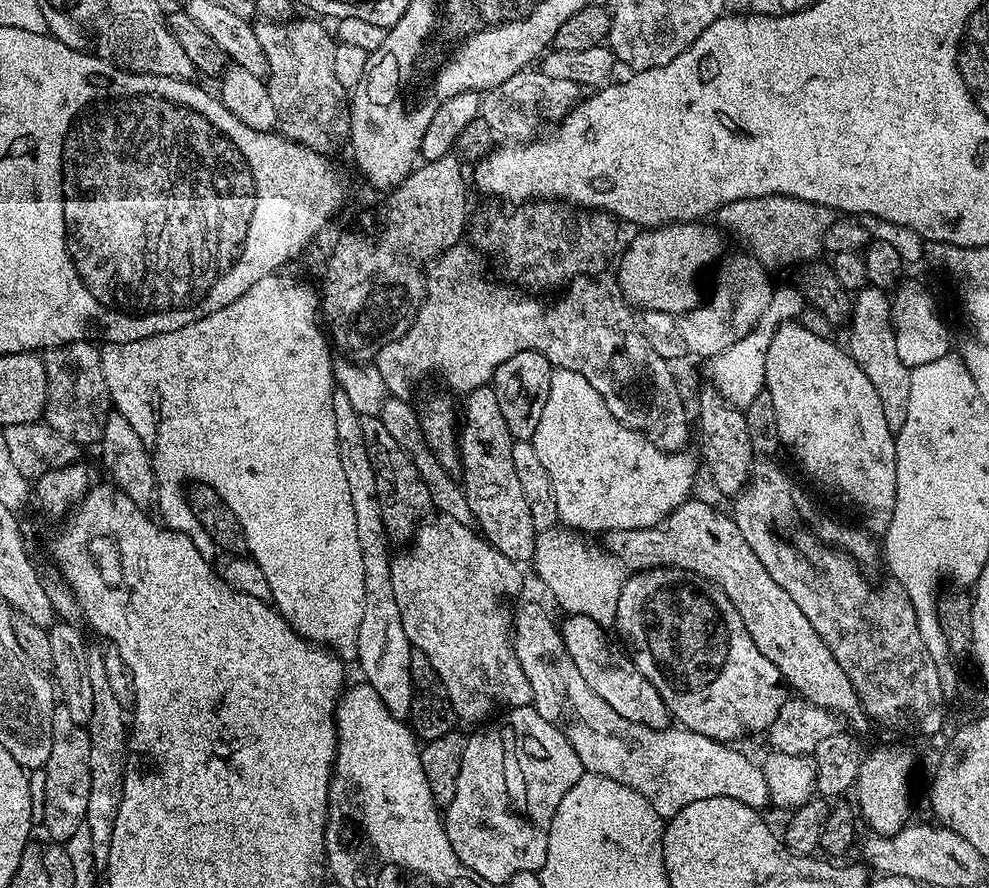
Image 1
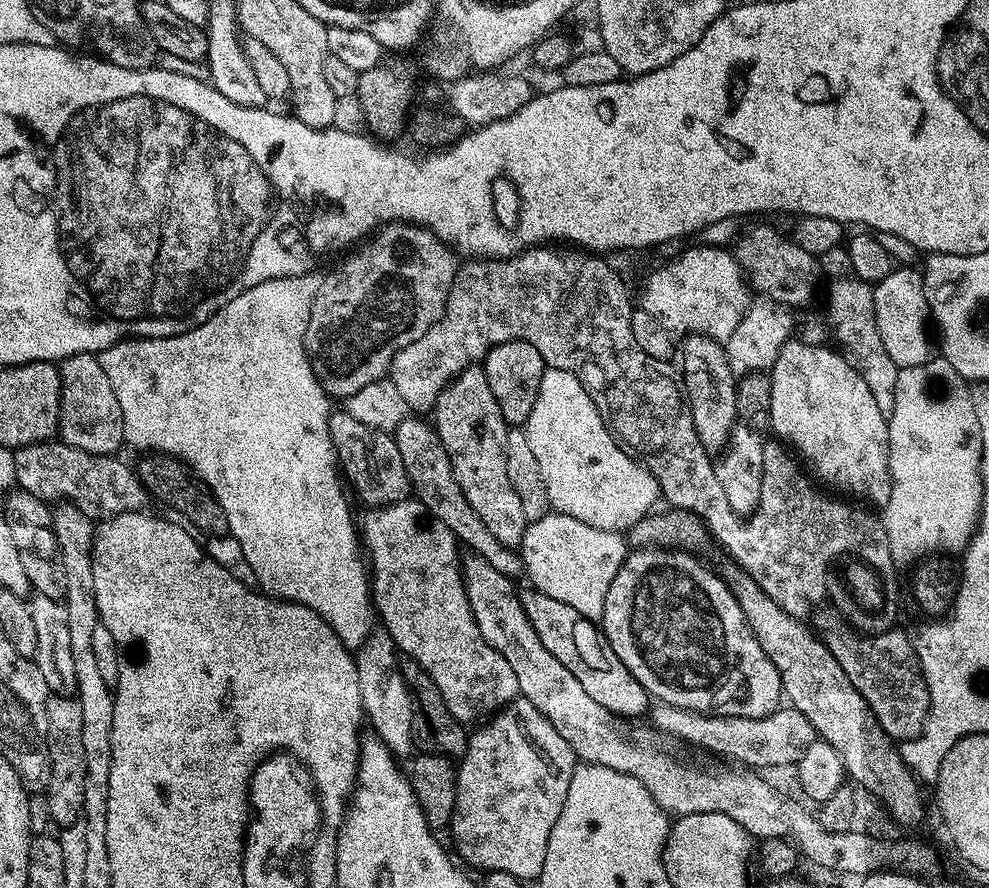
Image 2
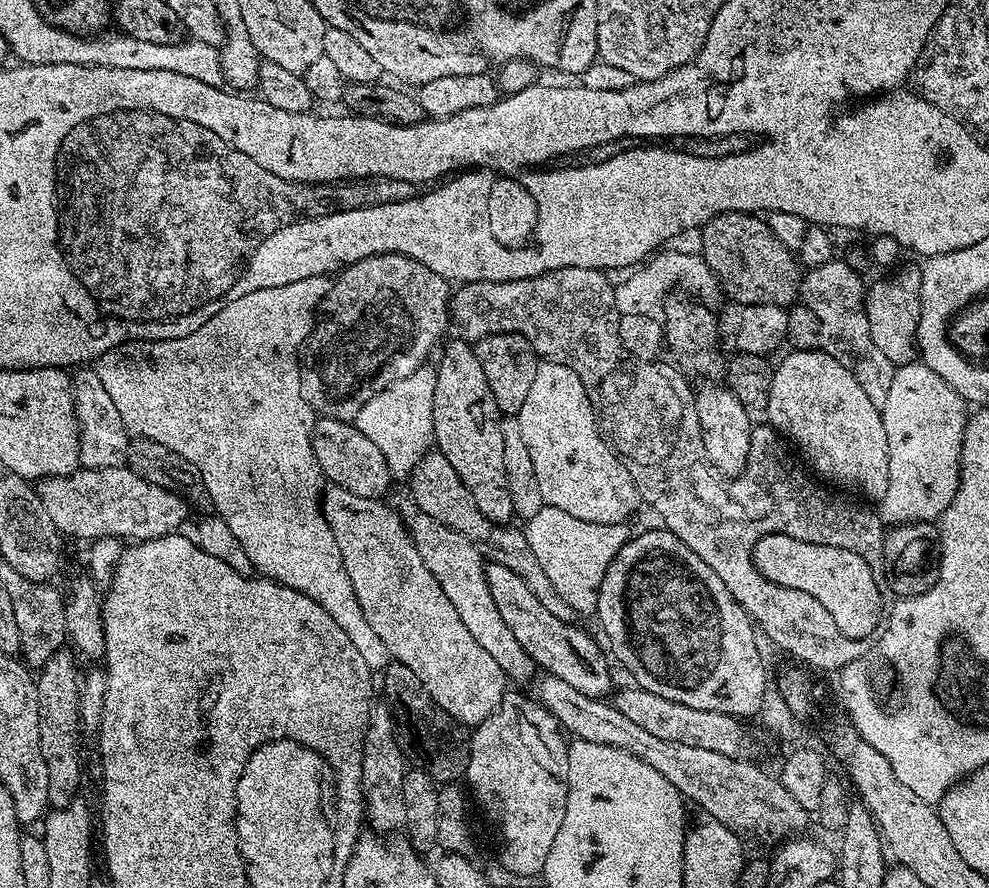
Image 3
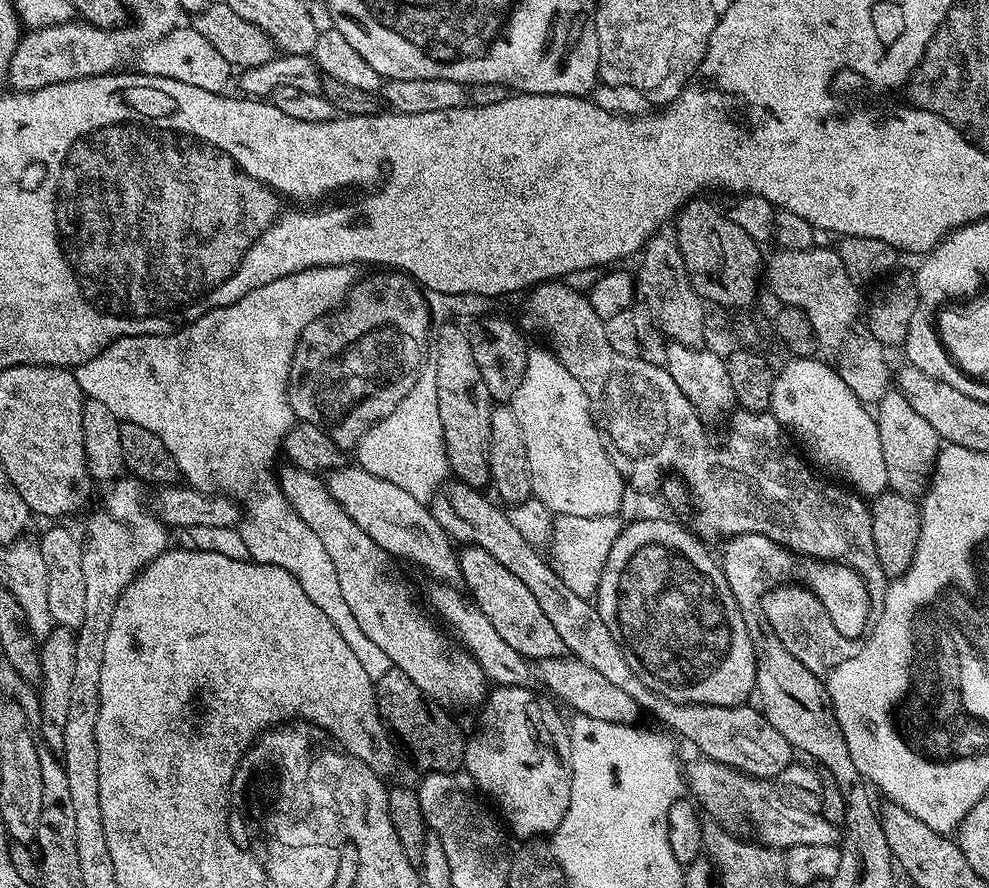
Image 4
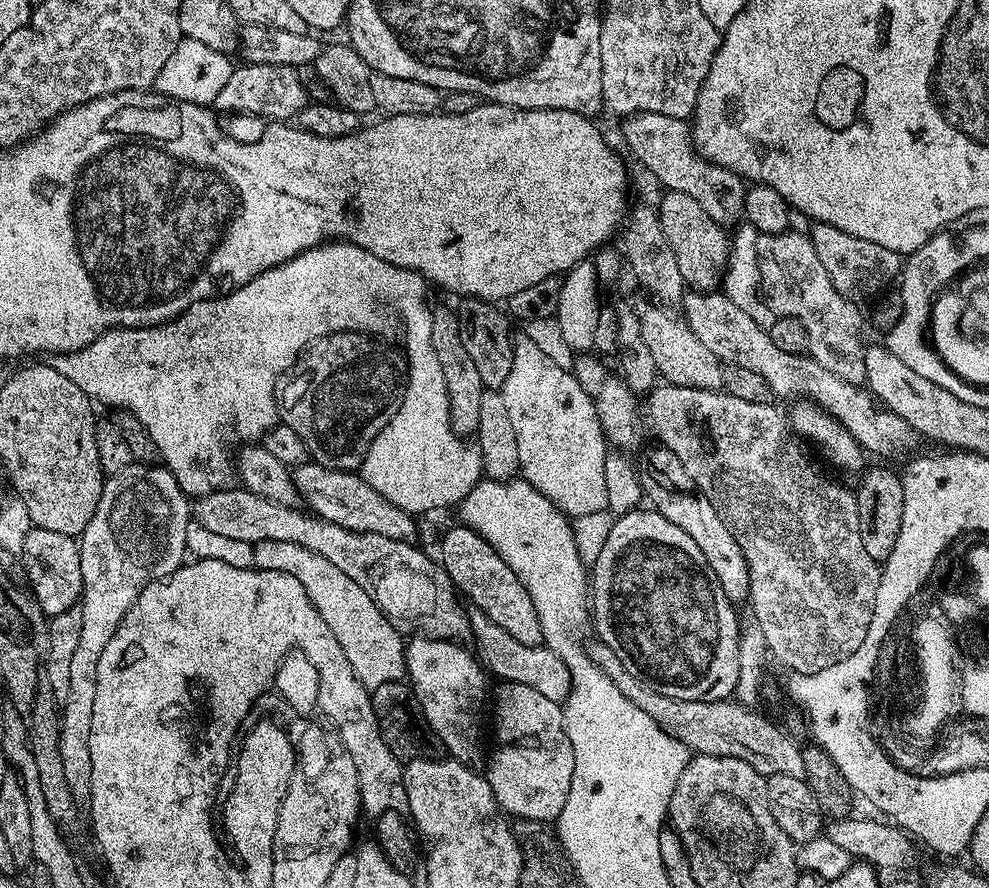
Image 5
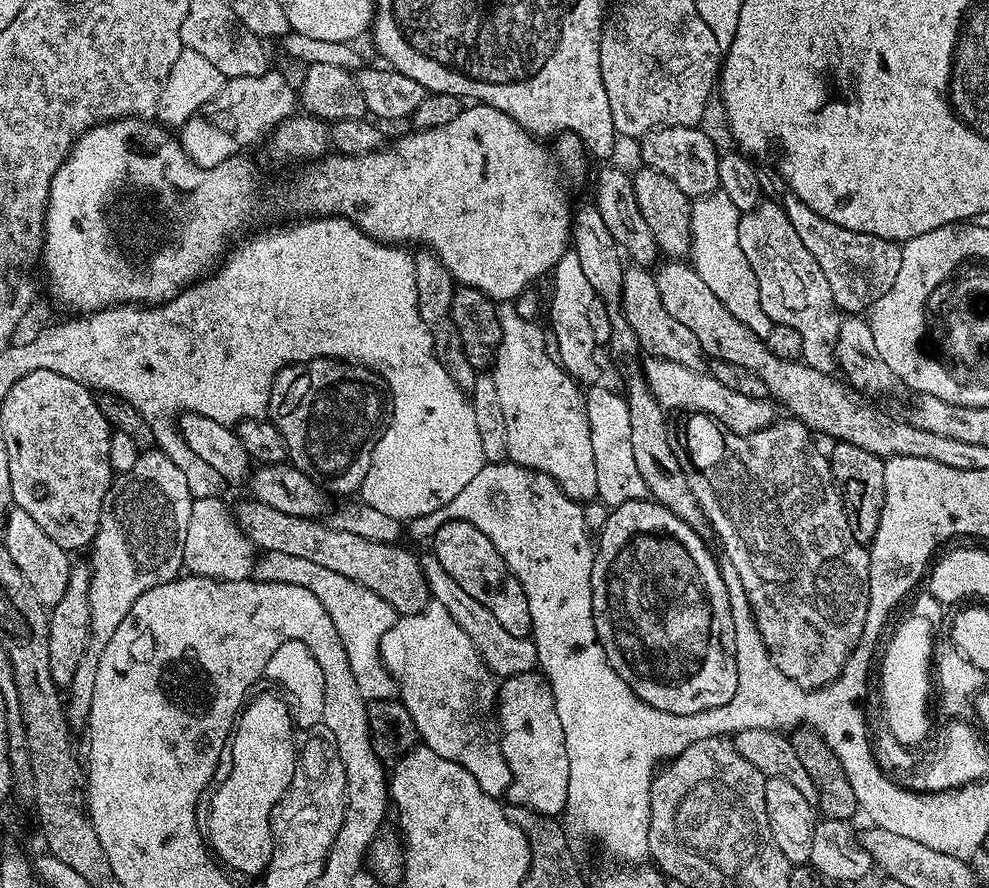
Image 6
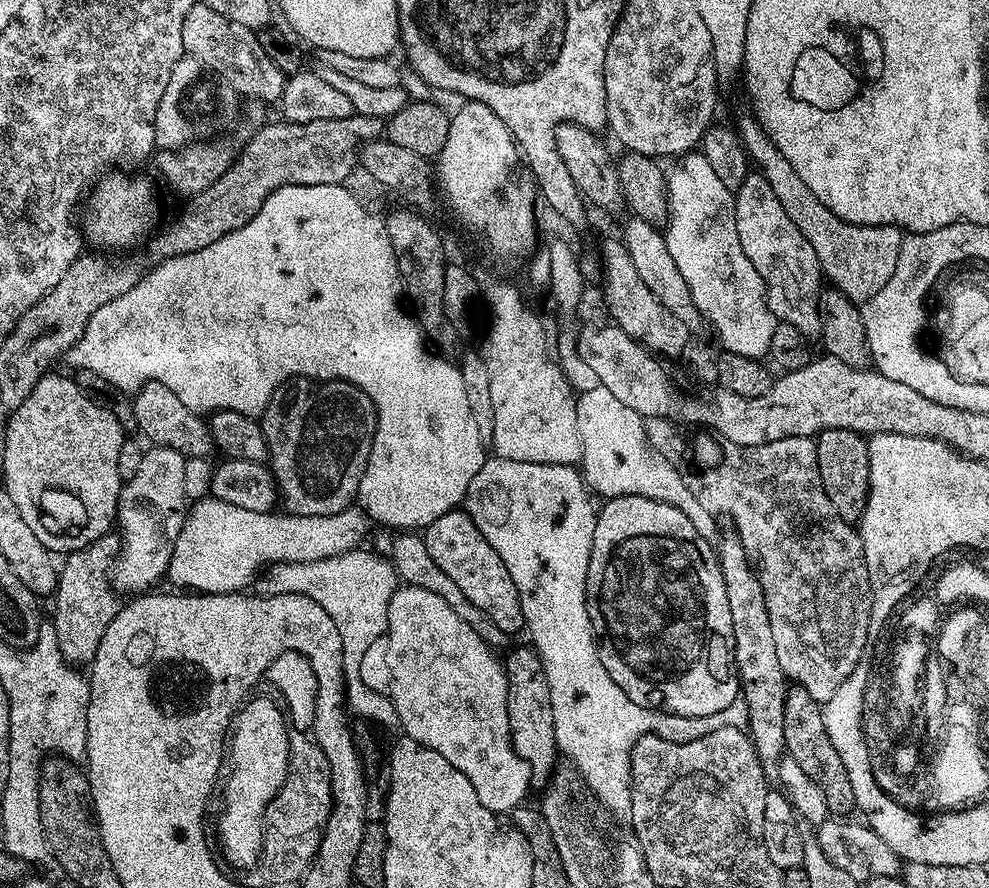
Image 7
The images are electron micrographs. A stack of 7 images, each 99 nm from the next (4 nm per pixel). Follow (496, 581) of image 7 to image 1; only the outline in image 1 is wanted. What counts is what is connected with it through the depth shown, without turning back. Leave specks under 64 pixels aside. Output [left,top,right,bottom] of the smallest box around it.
[559,614,673,730]

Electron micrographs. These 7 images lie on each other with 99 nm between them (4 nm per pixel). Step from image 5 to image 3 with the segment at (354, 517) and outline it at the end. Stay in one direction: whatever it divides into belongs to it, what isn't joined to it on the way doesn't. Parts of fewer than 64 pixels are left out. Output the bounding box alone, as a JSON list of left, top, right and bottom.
[402,502,534,681]

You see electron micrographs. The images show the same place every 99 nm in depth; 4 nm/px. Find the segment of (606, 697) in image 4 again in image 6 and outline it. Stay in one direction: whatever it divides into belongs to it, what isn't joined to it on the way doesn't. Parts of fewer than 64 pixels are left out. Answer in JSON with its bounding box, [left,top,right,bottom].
[420,555,537,678]

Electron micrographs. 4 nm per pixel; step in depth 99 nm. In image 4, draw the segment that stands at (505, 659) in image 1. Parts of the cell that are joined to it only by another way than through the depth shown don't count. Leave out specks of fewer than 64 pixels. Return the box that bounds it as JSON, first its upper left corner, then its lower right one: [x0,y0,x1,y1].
[278,466,490,705]

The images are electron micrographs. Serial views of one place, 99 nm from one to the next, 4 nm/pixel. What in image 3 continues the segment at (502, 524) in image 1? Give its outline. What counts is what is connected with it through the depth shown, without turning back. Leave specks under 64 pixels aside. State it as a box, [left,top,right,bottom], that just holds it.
[434,338,513,524]

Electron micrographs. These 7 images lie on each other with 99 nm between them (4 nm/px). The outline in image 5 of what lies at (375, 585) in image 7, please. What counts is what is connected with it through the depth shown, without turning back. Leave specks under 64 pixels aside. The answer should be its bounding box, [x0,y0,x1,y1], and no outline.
[252,540,406,686]

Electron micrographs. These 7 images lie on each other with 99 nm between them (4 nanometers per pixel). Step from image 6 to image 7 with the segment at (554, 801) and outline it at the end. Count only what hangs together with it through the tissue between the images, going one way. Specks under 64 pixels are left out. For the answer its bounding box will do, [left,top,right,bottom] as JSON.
[503,646,558,786]

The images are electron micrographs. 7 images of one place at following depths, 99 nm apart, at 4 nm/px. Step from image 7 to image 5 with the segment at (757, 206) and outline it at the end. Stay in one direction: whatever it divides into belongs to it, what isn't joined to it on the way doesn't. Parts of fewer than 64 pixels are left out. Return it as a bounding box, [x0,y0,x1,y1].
[756,230,866,384]

